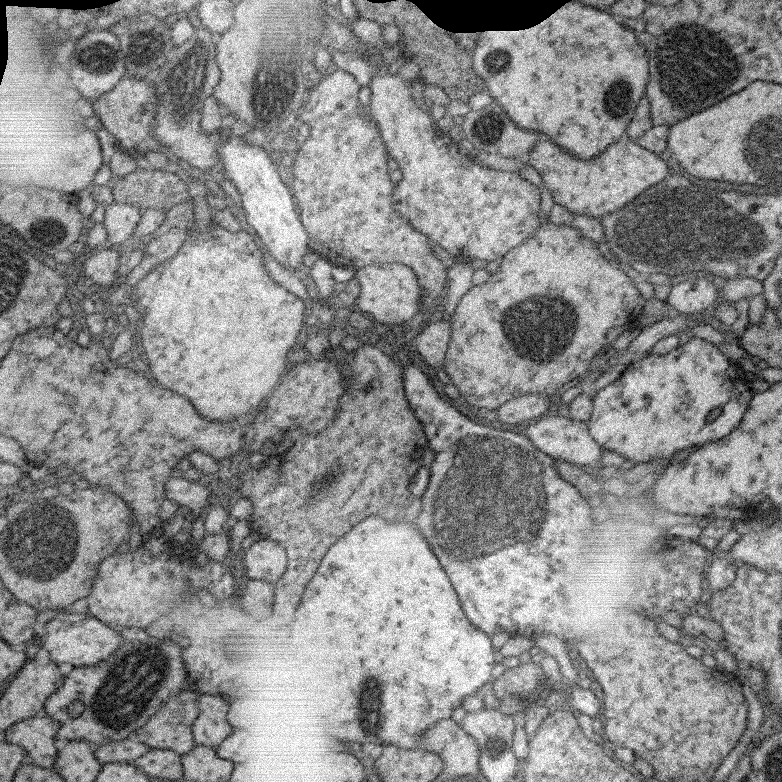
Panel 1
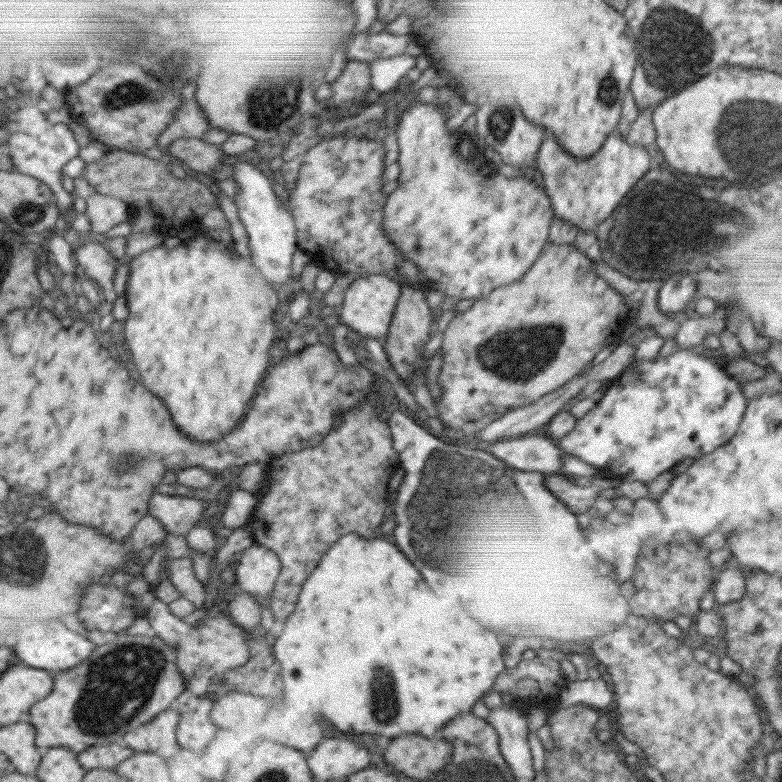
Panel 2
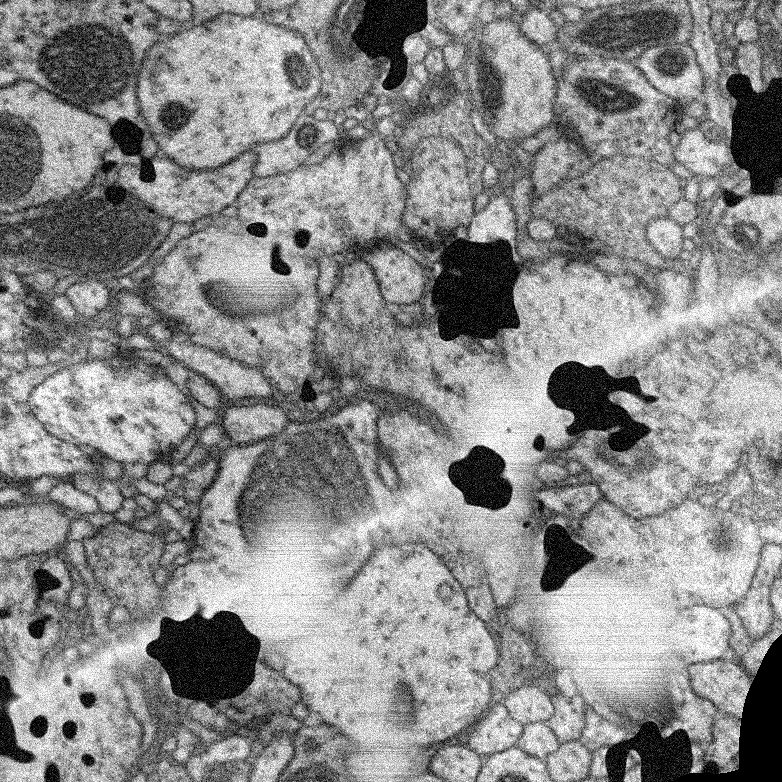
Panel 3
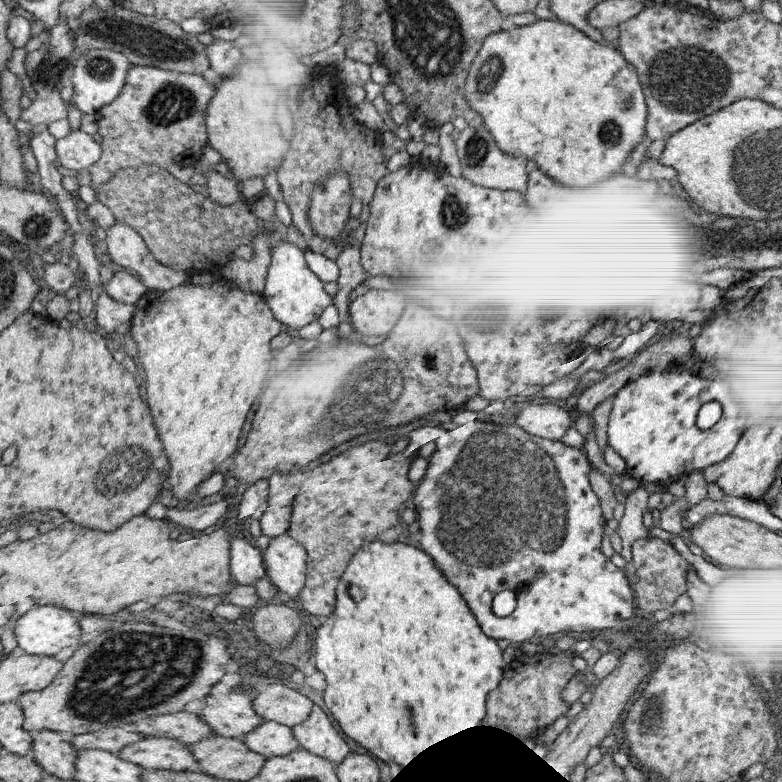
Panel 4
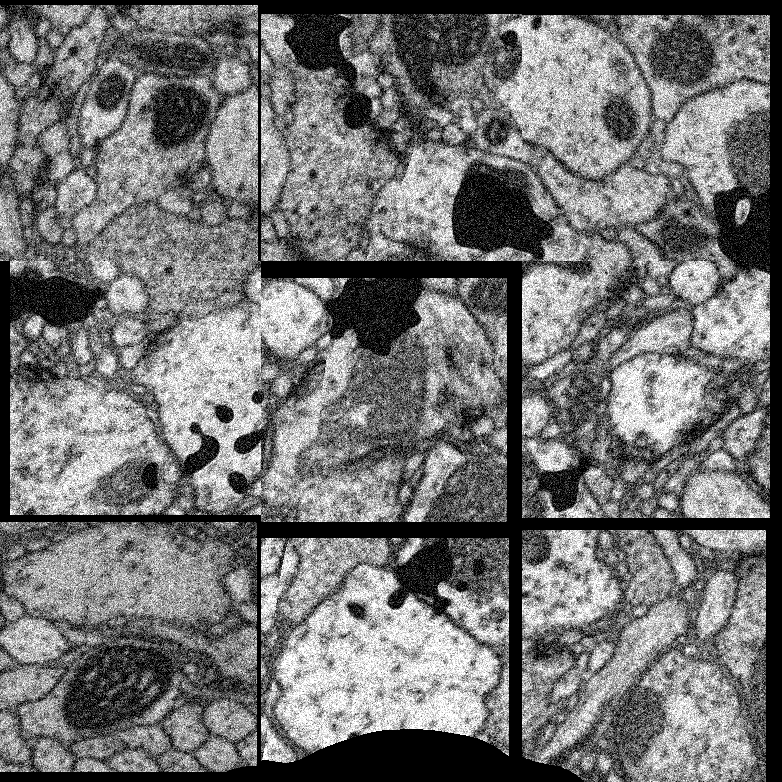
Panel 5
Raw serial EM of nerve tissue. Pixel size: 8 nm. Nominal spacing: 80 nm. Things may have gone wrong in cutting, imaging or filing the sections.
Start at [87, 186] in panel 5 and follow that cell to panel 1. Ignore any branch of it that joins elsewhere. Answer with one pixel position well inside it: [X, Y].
[71, 165]

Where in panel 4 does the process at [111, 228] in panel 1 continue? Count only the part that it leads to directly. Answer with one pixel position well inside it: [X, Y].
[127, 250]

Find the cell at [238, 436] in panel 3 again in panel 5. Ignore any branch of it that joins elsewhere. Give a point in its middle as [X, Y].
[528, 418]

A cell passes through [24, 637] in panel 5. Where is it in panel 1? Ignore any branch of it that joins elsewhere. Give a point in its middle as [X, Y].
[83, 640]

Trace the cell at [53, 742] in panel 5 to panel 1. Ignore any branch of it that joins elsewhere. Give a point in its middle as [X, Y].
[77, 762]

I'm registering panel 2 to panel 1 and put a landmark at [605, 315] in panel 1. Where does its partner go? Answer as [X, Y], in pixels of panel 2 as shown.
[592, 332]

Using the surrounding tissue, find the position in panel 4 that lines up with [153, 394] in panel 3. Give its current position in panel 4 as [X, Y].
[638, 401]

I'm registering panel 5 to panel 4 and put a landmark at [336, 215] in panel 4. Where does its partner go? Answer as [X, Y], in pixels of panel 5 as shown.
[342, 220]

